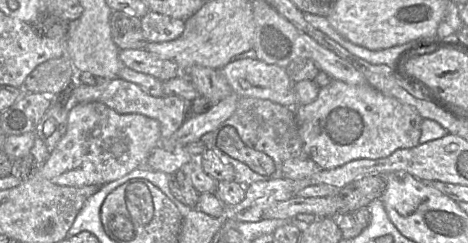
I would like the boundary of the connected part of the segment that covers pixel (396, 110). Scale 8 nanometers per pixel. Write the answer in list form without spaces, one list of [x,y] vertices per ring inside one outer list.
[[[333,80],[321,88],[315,101],[297,106],[295,116],[304,149],[321,169],[334,169],[357,159],[380,159],[390,156],[399,149],[419,145],[423,118],[409,105],[389,97],[369,84],[350,85]]]

